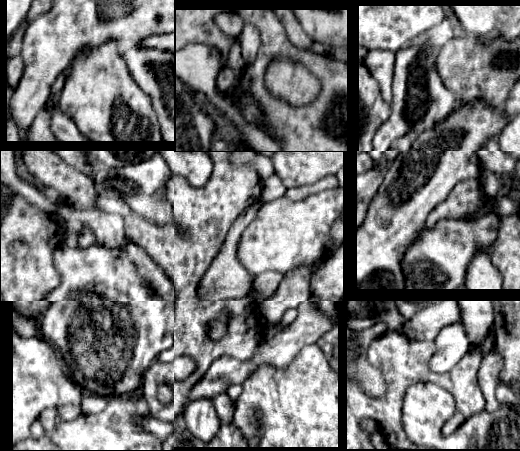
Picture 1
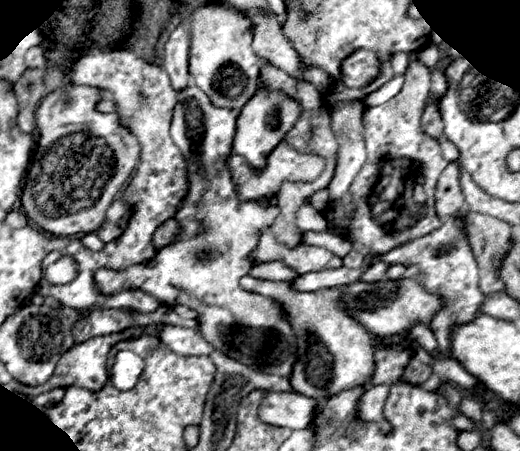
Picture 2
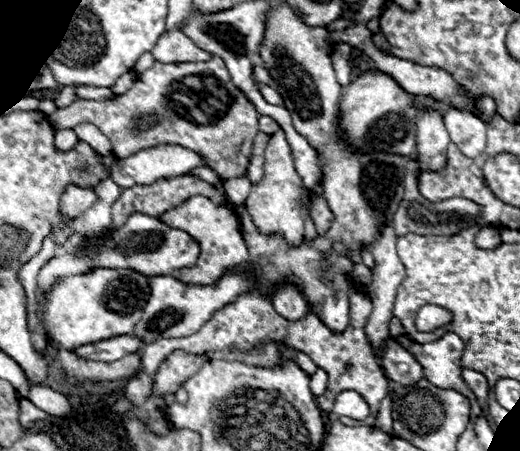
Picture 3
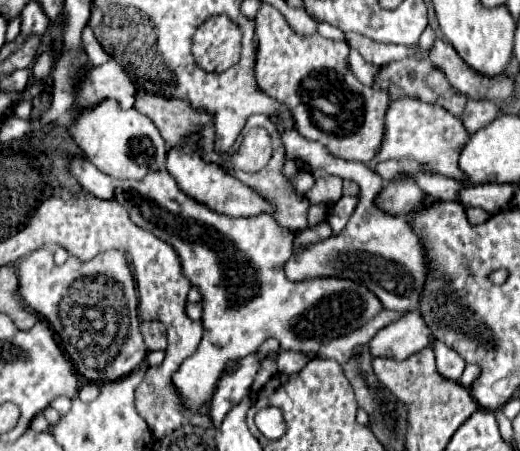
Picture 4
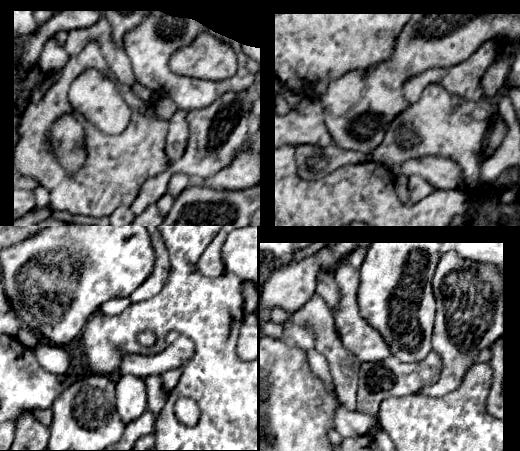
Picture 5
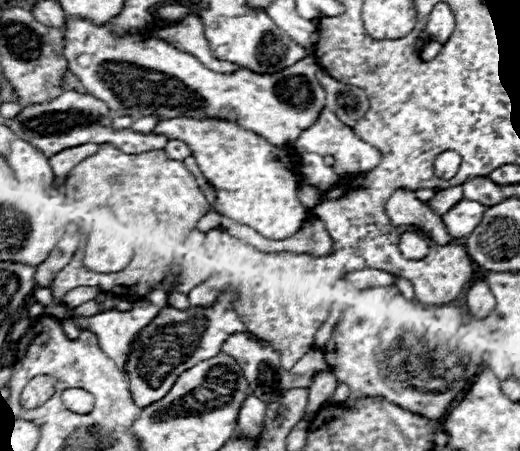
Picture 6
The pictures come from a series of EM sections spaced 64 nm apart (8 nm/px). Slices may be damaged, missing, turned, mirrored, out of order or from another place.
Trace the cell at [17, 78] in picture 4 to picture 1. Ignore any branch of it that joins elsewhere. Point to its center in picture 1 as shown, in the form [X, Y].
[15, 68]

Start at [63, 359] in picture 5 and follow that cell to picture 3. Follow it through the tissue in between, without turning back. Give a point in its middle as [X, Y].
[384, 421]

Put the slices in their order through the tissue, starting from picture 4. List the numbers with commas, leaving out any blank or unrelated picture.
4, 2, 3, 1, 6, 5

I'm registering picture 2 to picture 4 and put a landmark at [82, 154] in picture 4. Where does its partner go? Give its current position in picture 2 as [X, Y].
[187, 48]

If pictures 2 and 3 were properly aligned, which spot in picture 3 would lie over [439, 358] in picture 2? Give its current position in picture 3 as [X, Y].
[343, 19]

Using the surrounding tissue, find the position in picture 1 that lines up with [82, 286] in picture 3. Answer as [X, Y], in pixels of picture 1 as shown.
[123, 94]

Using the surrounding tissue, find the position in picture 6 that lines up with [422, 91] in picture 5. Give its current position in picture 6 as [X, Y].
[227, 59]

